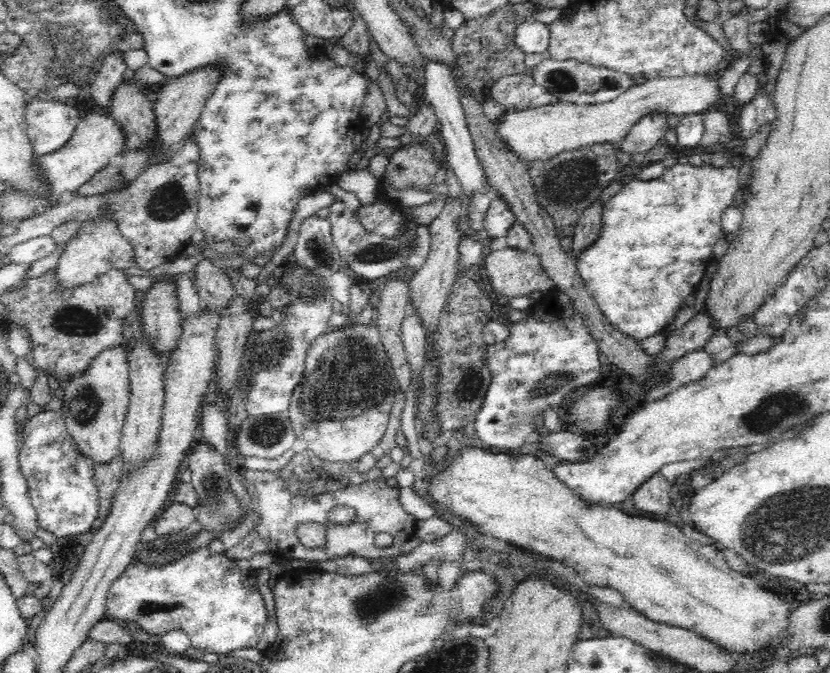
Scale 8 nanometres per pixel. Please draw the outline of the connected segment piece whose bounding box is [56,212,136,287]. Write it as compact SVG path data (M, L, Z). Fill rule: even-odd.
M106 212L100 216L98 224L79 228L77 233L67 241L66 250L56 266L56 277L58 277L58 283L73 287L78 286L78 283L95 279L110 267L124 270L124 268L132 268L134 265L136 265L134 247L117 233L115 224L109 220L109 214Z

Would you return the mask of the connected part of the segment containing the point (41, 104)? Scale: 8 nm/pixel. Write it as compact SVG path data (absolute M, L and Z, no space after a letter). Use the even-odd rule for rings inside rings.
M28 97L25 104L27 140L34 157L44 156L64 146L81 122L76 108L54 100Z

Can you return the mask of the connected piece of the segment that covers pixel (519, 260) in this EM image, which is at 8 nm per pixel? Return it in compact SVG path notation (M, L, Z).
M505 247L501 250L486 251L484 261L483 268L490 280L489 289L496 292L497 295L520 298L520 296L530 296L534 292L546 294L556 288L556 283L541 265L540 257L528 252L528 250Z

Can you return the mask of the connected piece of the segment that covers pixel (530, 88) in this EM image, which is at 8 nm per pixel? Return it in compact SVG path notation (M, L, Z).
M530 74L506 76L492 86L490 94L503 109L510 112L524 112L561 102L546 87L536 83Z

